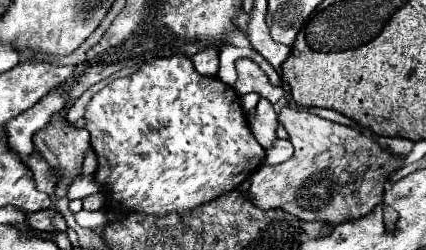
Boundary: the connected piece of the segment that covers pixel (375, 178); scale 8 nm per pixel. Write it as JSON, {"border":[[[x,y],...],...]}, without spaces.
{"border":[[[287,103],[281,107],[277,121],[287,129],[295,153],[289,161],[263,165],[251,175],[249,193],[261,209],[281,207],[303,221],[339,225],[369,215],[383,201],[389,175],[403,167],[403,157],[389,153],[373,137],[309,113],[303,107]]]}

